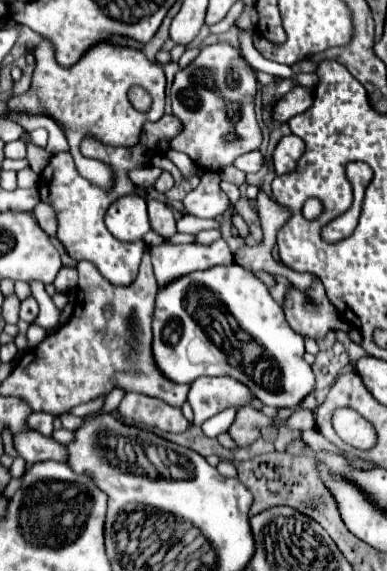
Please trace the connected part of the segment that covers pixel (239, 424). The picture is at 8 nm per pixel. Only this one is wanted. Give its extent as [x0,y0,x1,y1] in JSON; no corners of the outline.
[228,407,272,447]

